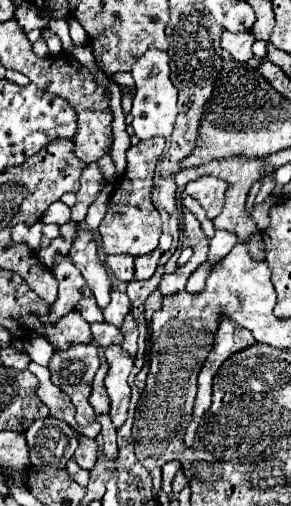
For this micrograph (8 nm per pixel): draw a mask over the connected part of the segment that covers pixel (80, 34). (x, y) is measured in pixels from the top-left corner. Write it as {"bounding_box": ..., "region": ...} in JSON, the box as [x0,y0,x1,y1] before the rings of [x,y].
{"bounding_box":[68,19,88,45],"region":[[[70,19],[68,23],[70,23],[70,37],[72,37],[74,45],[84,45],[84,43],[88,43],[88,35],[86,35],[86,31],[80,27],[80,23],[78,23],[76,19]]]}

